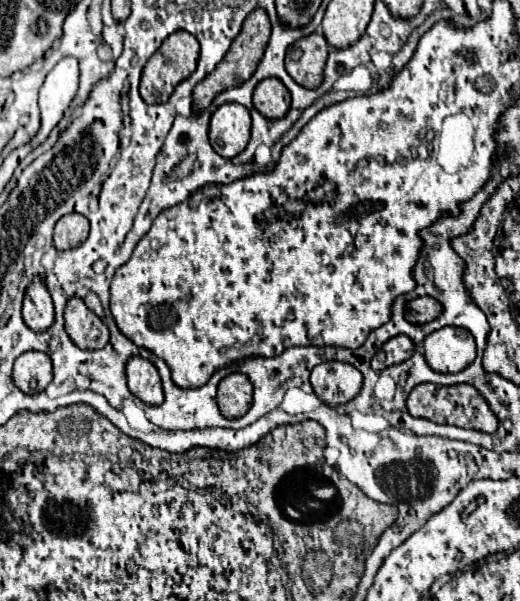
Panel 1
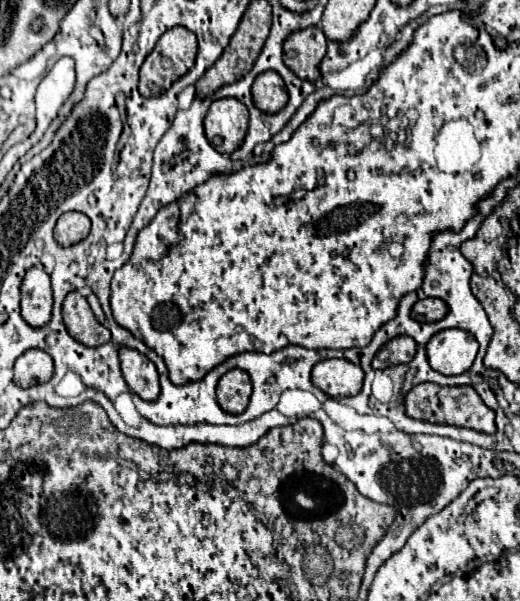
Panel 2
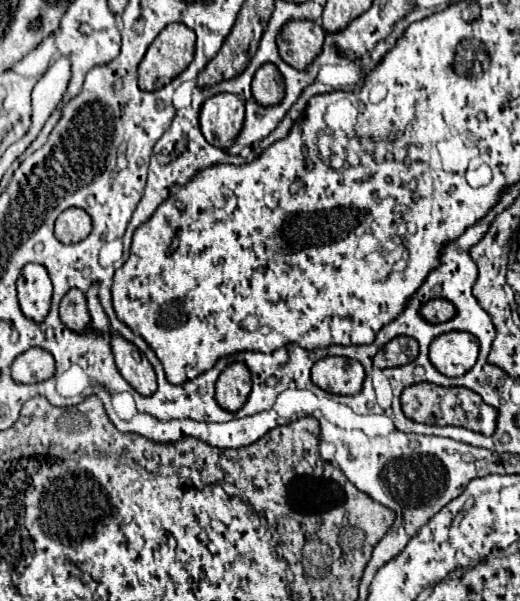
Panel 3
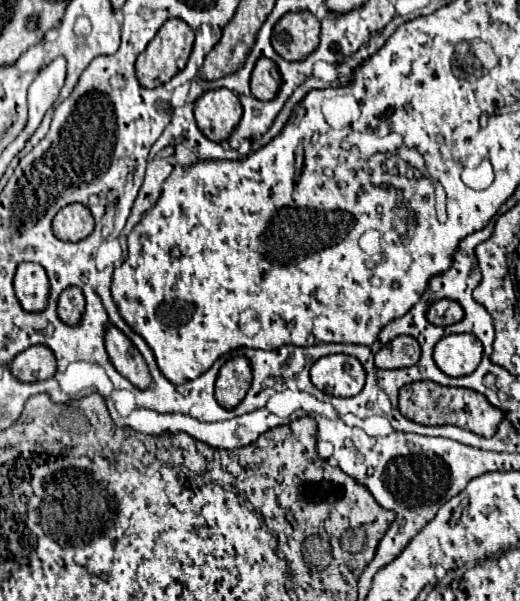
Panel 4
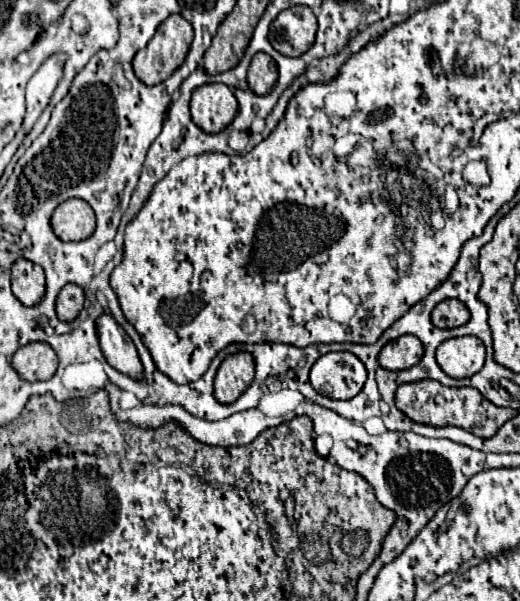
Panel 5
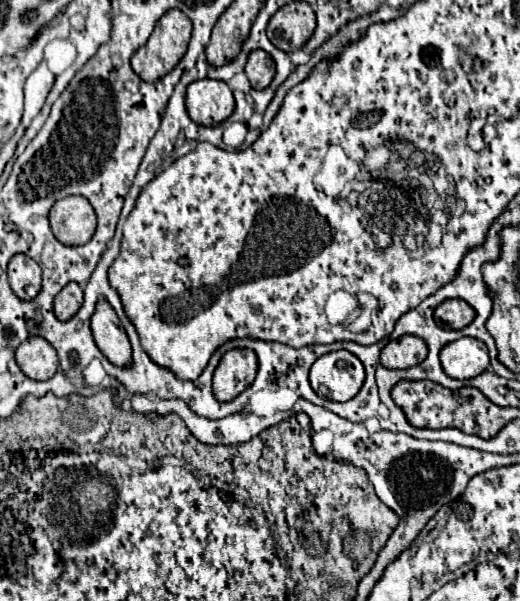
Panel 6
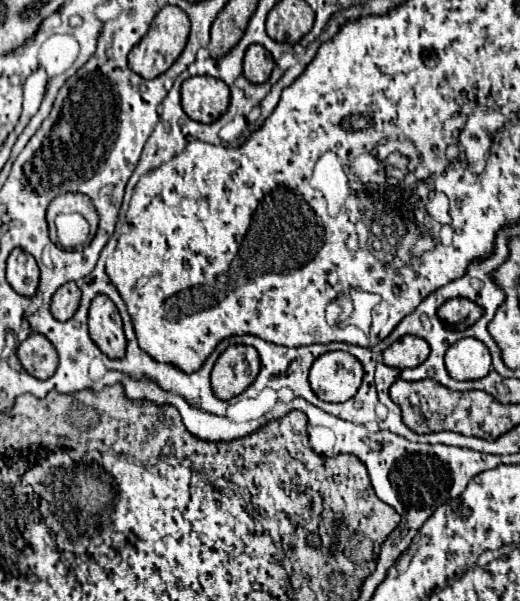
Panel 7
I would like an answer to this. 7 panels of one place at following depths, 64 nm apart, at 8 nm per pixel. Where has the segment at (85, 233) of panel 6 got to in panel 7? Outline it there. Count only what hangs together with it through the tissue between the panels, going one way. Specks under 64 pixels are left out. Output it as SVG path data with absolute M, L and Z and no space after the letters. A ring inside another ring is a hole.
M68 192L68 194L60 194L58 198L52 200L52 204L48 206L46 220L48 220L48 226L50 226L50 238L54 242L58 240L58 236L56 236L56 224L54 224L54 220L56 220L58 214L82 214L88 220L88 224L90 224L90 234L88 234L86 244L94 238L96 228L98 228L98 214L96 214L96 210L94 210L94 206L92 206L92 202L90 202L88 196Z

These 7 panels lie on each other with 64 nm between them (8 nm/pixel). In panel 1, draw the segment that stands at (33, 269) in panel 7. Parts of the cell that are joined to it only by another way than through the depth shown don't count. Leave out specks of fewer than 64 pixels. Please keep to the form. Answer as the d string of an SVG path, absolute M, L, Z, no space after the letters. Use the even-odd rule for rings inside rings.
M36 278L26 290L22 316L26 326L34 332L46 332L54 324L54 304L40 278Z

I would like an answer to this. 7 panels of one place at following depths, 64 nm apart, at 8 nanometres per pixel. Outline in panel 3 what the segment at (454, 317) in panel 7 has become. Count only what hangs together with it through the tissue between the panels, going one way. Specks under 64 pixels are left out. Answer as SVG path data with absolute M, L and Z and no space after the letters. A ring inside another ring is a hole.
M434 298L434 300L428 300L426 304L420 306L420 316L432 324L446 322L454 316L454 306L444 298Z

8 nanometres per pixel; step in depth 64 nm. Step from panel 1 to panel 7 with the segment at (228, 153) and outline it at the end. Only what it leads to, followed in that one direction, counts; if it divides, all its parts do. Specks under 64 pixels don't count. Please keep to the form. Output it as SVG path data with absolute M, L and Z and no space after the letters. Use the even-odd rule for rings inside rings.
M192 76L182 84L184 112L202 124L216 122L230 106L230 88L212 76Z

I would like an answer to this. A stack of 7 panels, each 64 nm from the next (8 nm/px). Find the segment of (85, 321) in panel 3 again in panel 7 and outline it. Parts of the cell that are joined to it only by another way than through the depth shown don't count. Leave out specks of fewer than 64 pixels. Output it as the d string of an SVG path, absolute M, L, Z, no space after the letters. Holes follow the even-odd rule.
M66 282L58 288L58 292L52 296L52 316L60 322L66 322L74 316L74 312L80 306L80 288L76 282Z

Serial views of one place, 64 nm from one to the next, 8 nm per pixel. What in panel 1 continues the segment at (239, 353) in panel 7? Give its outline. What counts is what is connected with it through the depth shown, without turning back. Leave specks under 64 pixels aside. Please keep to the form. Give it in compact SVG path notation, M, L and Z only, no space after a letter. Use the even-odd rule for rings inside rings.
M234 372L218 384L218 408L230 420L240 418L248 412L252 404L252 394L254 388L248 376L244 376L242 372Z

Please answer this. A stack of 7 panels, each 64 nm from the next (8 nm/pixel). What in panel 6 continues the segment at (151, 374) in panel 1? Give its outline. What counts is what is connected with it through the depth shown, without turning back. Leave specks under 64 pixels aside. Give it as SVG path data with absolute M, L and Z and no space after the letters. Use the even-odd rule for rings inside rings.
M102 300L96 304L96 312L92 316L92 336L100 348L100 352L116 366L132 364L132 346L130 340L112 310L112 306Z

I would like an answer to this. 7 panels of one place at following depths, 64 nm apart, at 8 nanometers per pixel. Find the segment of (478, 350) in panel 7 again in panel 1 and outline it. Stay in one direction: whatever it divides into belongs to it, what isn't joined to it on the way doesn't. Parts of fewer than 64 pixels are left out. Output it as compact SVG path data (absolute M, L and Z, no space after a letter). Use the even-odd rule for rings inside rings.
M440 328L424 338L424 358L436 372L454 374L476 358L476 344L464 328Z

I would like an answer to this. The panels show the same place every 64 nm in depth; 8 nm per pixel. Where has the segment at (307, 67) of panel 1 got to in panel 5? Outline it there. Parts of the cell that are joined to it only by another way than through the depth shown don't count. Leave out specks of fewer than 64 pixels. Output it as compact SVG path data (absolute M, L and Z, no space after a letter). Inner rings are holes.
M292 6L278 14L270 26L268 40L284 56L302 56L316 40L318 22L308 6Z

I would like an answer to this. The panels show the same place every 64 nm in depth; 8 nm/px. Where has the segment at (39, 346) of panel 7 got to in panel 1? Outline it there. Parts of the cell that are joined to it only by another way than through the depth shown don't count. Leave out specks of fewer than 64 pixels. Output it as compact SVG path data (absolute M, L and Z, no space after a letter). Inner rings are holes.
M24 352L14 362L14 384L24 394L40 394L52 382L52 362L44 352Z

